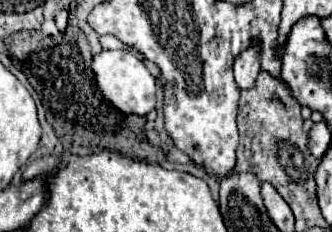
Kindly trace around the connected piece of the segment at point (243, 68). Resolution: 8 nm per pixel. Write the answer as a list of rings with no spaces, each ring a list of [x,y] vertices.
[[[252,40],[234,60],[234,78],[240,88],[250,88],[260,68],[260,42]]]

